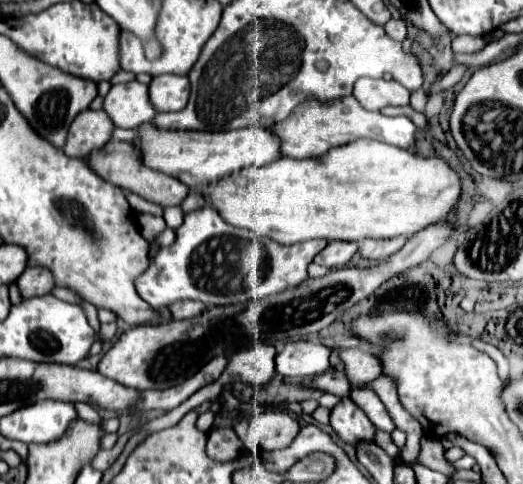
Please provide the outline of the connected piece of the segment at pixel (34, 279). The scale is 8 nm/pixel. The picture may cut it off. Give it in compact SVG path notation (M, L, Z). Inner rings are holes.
M28 267L16 281L20 297L30 299L30 297L40 297L44 293L50 293L54 287L54 277L48 269L44 267Z

